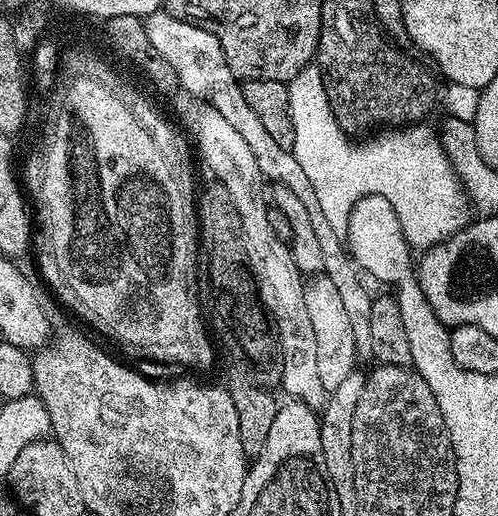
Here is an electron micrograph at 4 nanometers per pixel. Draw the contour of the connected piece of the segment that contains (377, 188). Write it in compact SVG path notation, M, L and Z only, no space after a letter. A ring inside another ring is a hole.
M312 62L296 78L288 82L288 100L290 102L290 117L294 130L294 147L292 149L296 162L304 169L308 182L312 182L316 199L324 214L328 217L330 227L337 234L342 247L347 246L350 219L358 209L362 196L383 196L392 202L396 210L396 218L400 218L400 226L404 230L404 238L410 243L411 249L425 250L443 244L447 238L456 235L461 228L471 223L472 205L465 188L458 180L454 168L442 145L439 133L429 128L429 123L423 122L413 126L399 126L393 130L374 134L371 140L363 144L353 144L351 137L336 122L330 109L328 94L324 90L324 78L320 74L317 63Z

